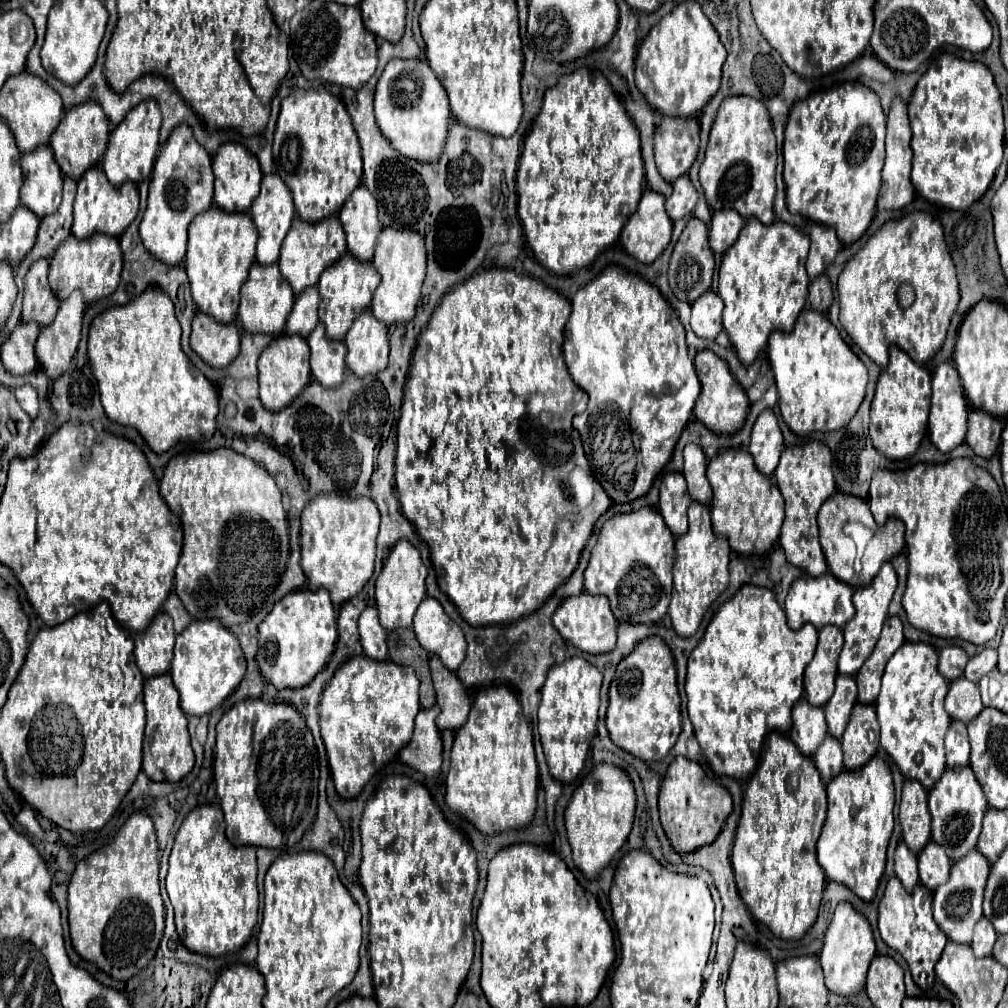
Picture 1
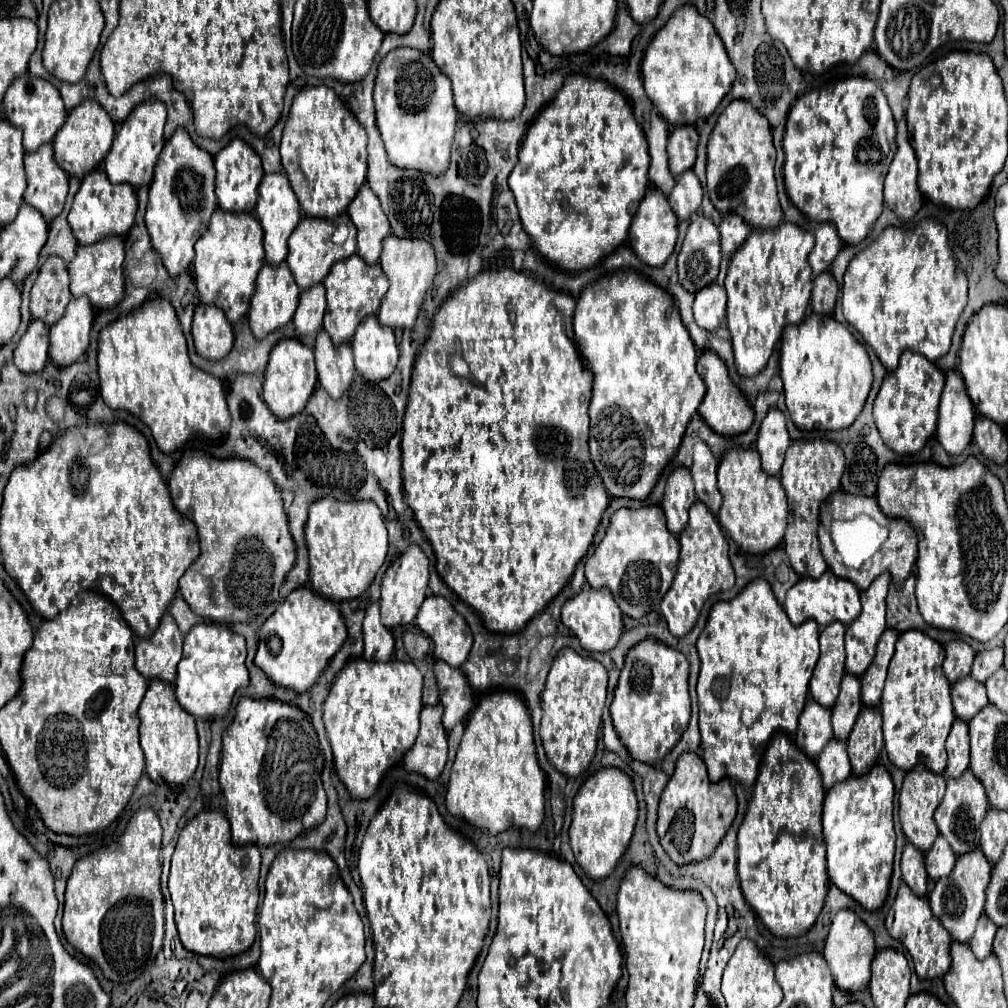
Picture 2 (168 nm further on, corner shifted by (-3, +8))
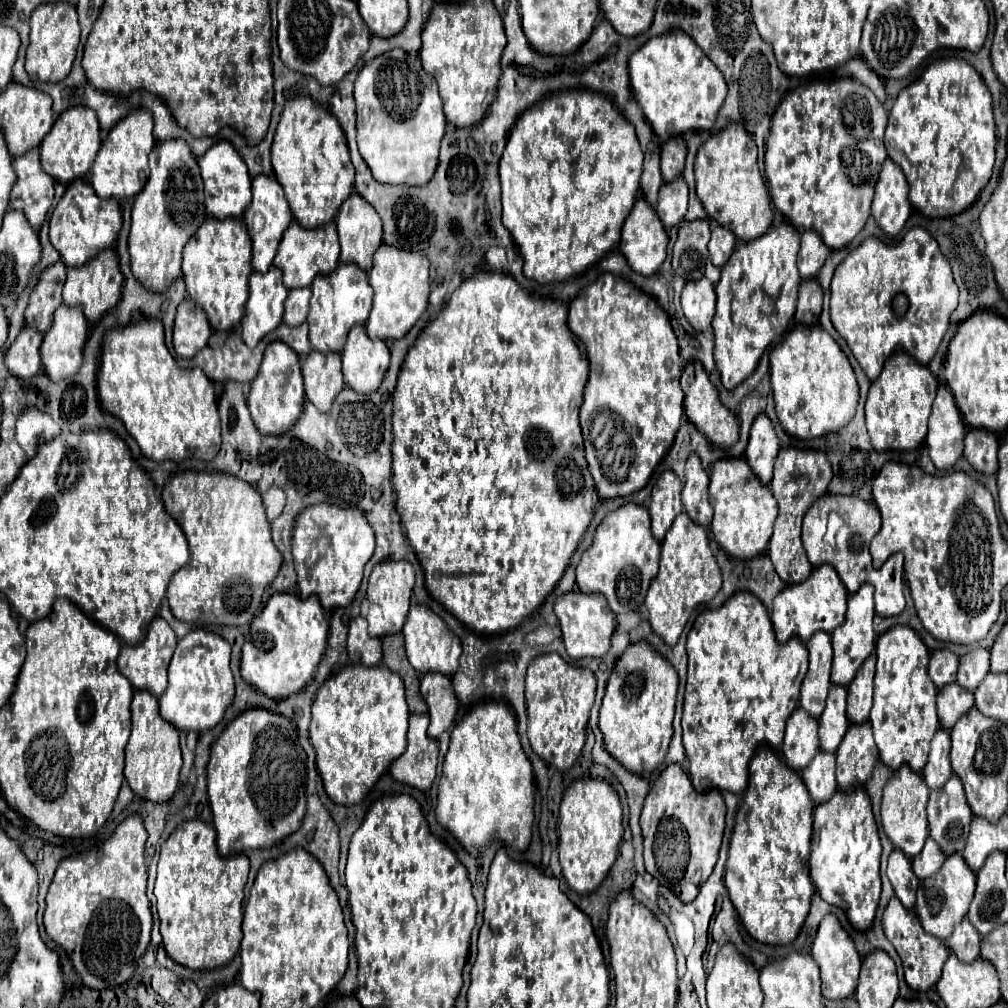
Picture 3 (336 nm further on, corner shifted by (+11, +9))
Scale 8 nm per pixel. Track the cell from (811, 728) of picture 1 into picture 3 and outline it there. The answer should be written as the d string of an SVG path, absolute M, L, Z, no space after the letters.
M797 708L787 722L785 742L781 746L783 760L791 770L801 772L817 754L819 740L817 740L819 722L807 714L803 708Z

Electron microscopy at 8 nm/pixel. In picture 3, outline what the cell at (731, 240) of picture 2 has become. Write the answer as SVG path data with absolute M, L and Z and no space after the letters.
M711 222L711 240L709 240L709 258L713 262L713 266L721 268L729 256L733 254L737 246L737 238L733 236L733 232L725 230L723 226Z

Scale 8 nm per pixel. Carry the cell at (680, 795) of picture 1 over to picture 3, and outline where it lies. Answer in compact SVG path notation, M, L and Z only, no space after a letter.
M679 764L667 766L645 798L641 812L643 860L647 872L667 886L679 900L691 902L717 862L725 830L725 802L719 790L697 794Z

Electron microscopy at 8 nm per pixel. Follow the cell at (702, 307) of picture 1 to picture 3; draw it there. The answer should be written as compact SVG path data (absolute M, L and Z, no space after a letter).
M707 278L687 282L687 286L683 288L681 306L689 324L697 332L705 332L711 328L711 320L715 316L715 302L715 286Z

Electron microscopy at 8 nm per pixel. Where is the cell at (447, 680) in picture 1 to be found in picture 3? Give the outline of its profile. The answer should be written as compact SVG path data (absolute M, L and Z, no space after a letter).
M445 674L421 676L421 696L429 706L429 718L431 718L427 734L429 738L437 740L441 732L451 728L457 714L457 706L459 706L459 700L453 694L449 676Z

